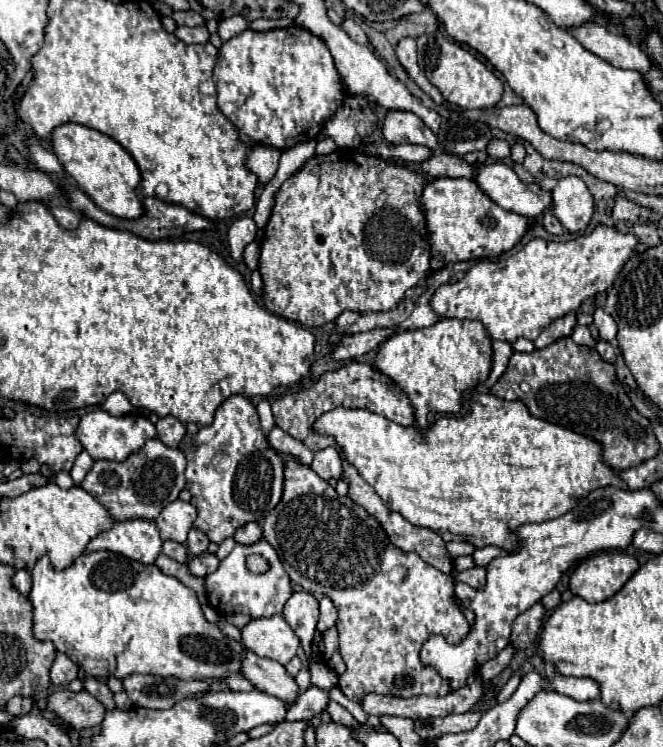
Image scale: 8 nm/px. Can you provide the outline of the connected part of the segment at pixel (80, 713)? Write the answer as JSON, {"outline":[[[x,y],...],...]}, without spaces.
{"outline":[[[88,691],[52,693],[48,697],[48,711],[54,711],[62,721],[72,725],[76,731],[100,725],[106,715],[104,705]]]}

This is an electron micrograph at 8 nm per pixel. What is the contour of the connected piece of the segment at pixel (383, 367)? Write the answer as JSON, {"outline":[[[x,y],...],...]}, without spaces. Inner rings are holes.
{"outline":[[[440,319],[424,329],[394,333],[380,345],[376,367],[406,391],[416,413],[416,426],[424,434],[429,428],[427,414],[430,411],[458,413],[462,409],[464,391],[488,379],[492,355],[492,339],[480,321]]]}

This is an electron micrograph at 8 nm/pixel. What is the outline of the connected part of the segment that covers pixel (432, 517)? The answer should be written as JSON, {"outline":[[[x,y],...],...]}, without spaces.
{"outline":[[[476,393],[472,397],[472,411],[462,417],[462,419],[456,419],[456,417],[442,417],[438,419],[430,431],[426,435],[422,435],[416,427],[402,427],[402,425],[396,425],[392,421],[388,421],[386,417],[378,415],[378,413],[372,413],[372,411],[366,411],[366,409],[344,409],[344,407],[338,407],[334,411],[328,411],[324,413],[316,423],[314,423],[314,429],[322,435],[332,435],[336,437],[338,445],[346,451],[346,457],[348,461],[360,471],[360,475],[364,477],[364,481],[368,485],[372,485],[376,489],[376,493],[382,497],[382,501],[392,509],[392,511],[398,511],[406,521],[410,521],[412,525],[418,525],[418,527],[428,527],[432,531],[436,531],[444,541],[468,541],[472,543],[474,547],[486,547],[486,545],[496,545],[500,549],[506,549],[506,551],[516,551],[520,547],[520,539],[516,535],[518,527],[526,525],[526,523],[540,523],[540,521],[548,521],[548,519],[554,519],[554,517],[560,517],[564,515],[566,511],[574,509],[576,503],[584,497],[584,495],[590,495],[592,491],[600,489],[600,487],[620,487],[620,489],[628,489],[626,483],[618,477],[618,473],[608,467],[604,461],[602,461],[602,447],[600,443],[596,443],[594,439],[588,439],[586,435],[580,435],[572,429],[566,429],[566,427],[560,427],[560,425],[554,425],[554,423],[548,423],[544,419],[538,419],[534,415],[530,415],[528,407],[524,407],[524,403],[520,401],[506,401],[506,399],[500,399],[500,397],[494,397],[490,393]]]}

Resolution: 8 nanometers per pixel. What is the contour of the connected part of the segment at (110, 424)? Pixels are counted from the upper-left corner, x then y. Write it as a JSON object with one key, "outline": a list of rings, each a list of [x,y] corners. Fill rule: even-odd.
{"outline":[[[94,409],[86,413],[80,419],[80,425],[76,429],[76,437],[84,445],[84,449],[90,453],[92,459],[108,459],[108,461],[124,461],[132,451],[138,451],[148,439],[156,437],[156,429],[150,423],[150,419],[142,415],[124,415],[114,417],[102,409]]]}

